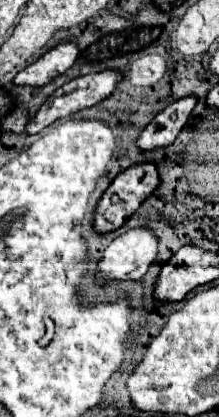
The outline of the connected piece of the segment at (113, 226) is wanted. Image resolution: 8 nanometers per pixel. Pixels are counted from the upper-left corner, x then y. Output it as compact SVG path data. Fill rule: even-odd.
M150 162L132 166L126 172L122 172L120 176L116 176L114 182L104 192L104 196L100 198L100 202L96 204L96 212L94 212L94 220L92 220L94 232L106 234L106 232L118 230L136 212L136 208L156 190L158 182L160 182L158 180L158 168L154 164L150 164Z

